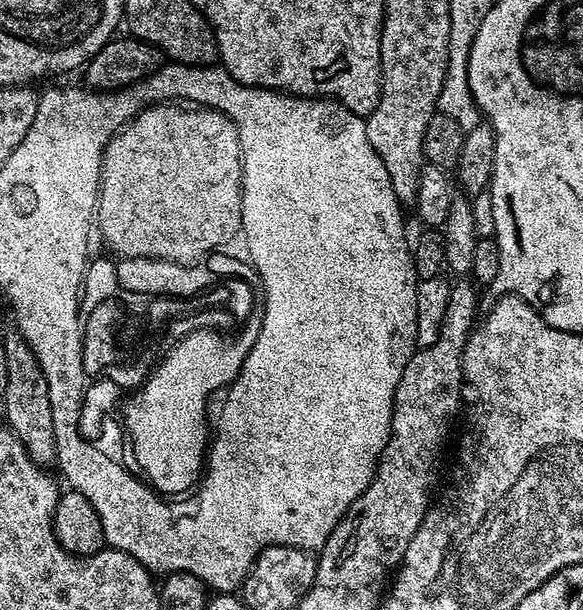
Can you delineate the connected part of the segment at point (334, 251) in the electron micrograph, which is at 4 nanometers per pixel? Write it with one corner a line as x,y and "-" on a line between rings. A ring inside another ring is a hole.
177,62
163,63
162,67
158,68
150,76
145,76
142,79
144,83
148,84
148,88
142,90
142,94
146,96
146,101
152,104
161,104
163,102
189,102
194,106
201,106
203,108
212,108
216,112
223,112
229,120
233,120
235,126
238,128
238,141
242,147
242,230
241,235
246,236
246,252
251,264
254,265
254,269
260,274
262,279
261,295
266,296
266,309
260,313
260,319
262,325
258,331
258,337
252,348
247,348
246,353
242,356
241,364
238,364
237,371
234,371
234,375
230,376
230,380
239,380
240,386
235,386
232,393
231,404
226,404
226,417
224,417
224,434
218,436
218,445
216,446
216,460
217,463
213,467
213,474
210,476
210,481
203,487
186,486
173,490
162,497
160,506
156,506
156,502
152,502
152,498
148,498
148,486
154,486
153,477
147,472
145,465
141,465
138,462
134,462
133,466
129,463
117,464
112,460
102,459
104,466
88,466
86,460
78,458
78,460
68,460
66,465
60,469
61,475
66,476
66,480
71,489
80,494
84,494
84,498
88,498
88,502
92,502
92,506
96,510
96,514
100,514
100,526
104,526
104,534
106,535
106,543
111,549
127,552
132,558
136,558
142,564
145,564
147,569
155,570
159,568
162,574
169,574
171,572
187,572
192,574
196,578
200,578
207,589
217,590
222,594
230,594
243,583
248,575
250,575
251,568
254,566
254,562
258,557
258,553
262,552
266,547
292,547
305,550
321,550
326,545
326,539
332,534
332,530
336,527
339,520
341,520
343,514
347,512
352,506
352,502
356,502
356,498
360,498
360,494
364,494
364,490
372,482
375,472
378,471
378,459
382,456
384,446
388,442
390,437
390,424
386,421
386,396
394,396
396,390
388,390
386,388
386,378
380,376
378,372
386,372
386,324
370,324
370,316
386,316
386,300
402,300
402,284
410,284
410,271
414,268
414,260
402,260
402,244
408,239
408,228
405,223
400,227
394,228
394,212
404,212
403,205
398,203
396,194
392,190
392,178
388,178
388,170
384,170
384,162
380,162
380,154
376,154
376,150
372,146
372,142
368,142
368,134
366,133
366,122
363,117
356,115
352,110
348,110
338,100
332,100
329,98
315,98
313,96
292,96
289,92
280,92
272,88
253,88
247,84
240,83
239,80
233,80
229,72
221,66
211,66
209,64
180,64
-
246,360
250,360
250,372
244,372
242,374
242,368
246,368
-
146,511
150,511
154,515
162,516
162,544
158,544
158,540
152,533
146,532
146,528
142,524
146,524
150,520
150,516

